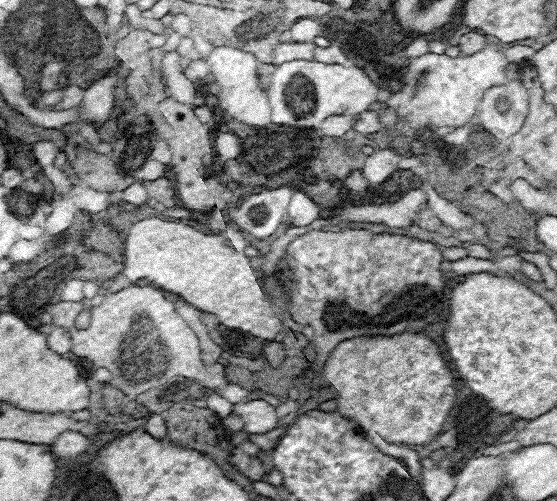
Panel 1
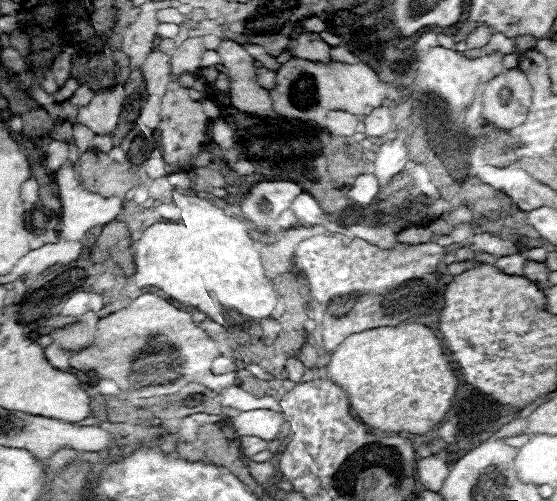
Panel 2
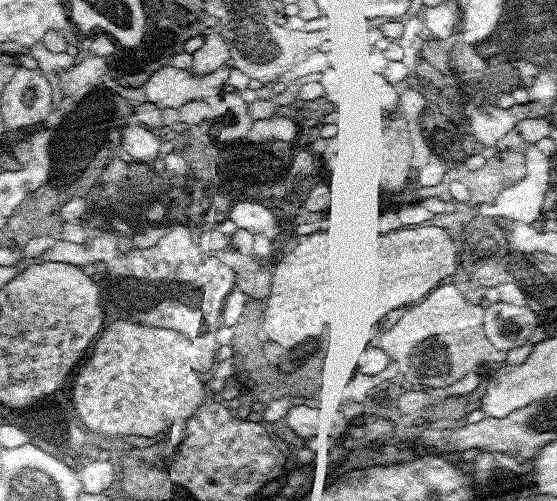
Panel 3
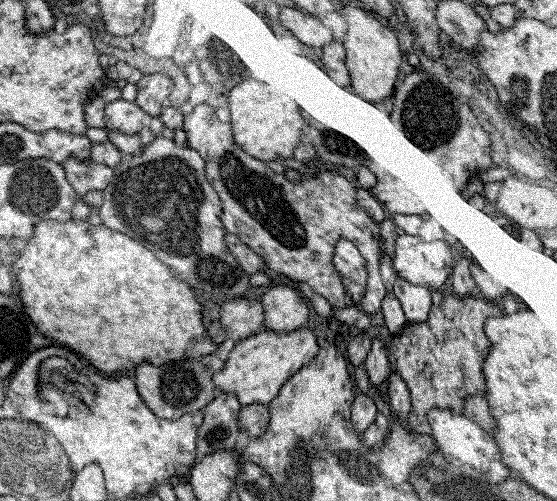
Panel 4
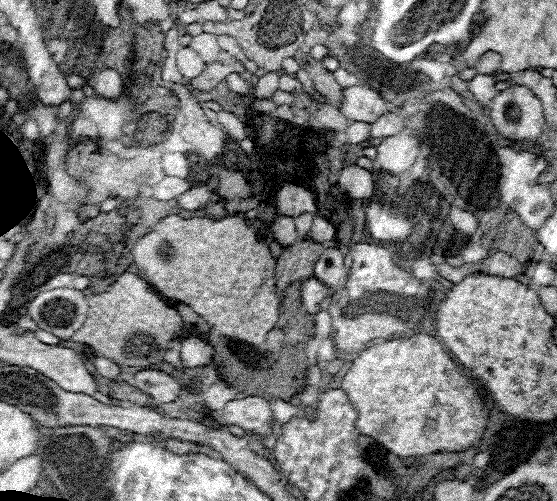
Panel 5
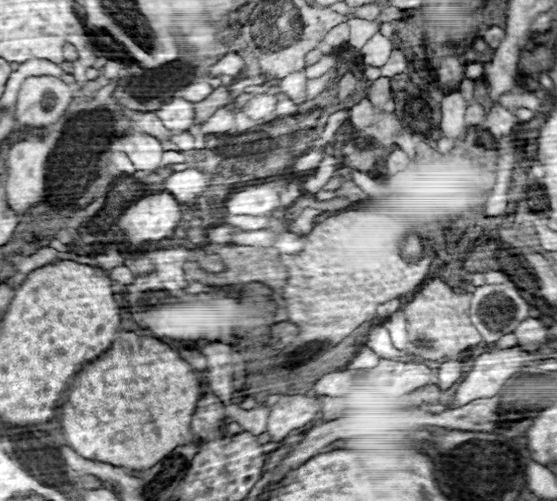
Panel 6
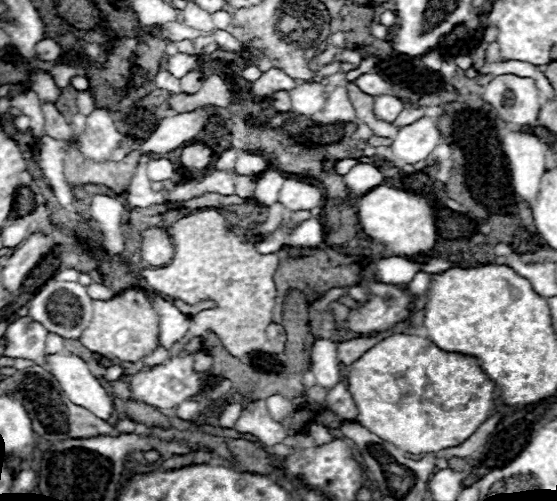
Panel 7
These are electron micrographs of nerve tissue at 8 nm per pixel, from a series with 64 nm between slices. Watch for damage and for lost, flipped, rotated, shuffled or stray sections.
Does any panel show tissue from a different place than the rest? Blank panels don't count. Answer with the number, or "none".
4

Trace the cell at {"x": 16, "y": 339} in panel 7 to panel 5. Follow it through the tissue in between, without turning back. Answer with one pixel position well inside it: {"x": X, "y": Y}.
{"x": 25, "y": 322}

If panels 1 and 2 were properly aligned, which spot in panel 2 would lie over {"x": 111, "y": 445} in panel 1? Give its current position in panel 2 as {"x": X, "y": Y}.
{"x": 108, "y": 453}

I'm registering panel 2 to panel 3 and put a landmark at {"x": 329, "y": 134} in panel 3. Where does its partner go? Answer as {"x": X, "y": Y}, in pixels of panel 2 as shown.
{"x": 198, "y": 99}

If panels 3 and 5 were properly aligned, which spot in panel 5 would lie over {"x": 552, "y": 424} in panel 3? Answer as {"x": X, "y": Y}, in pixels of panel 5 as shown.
{"x": 19, "y": 397}

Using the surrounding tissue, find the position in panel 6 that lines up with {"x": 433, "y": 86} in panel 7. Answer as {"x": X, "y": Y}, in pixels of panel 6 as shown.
{"x": 127, "y": 91}

